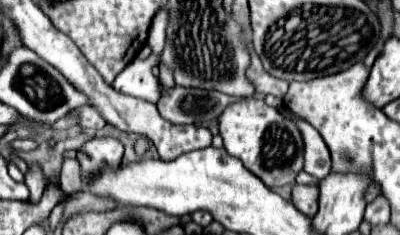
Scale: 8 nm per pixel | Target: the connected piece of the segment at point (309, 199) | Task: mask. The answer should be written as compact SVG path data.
M296 184L292 190L292 204L308 218L314 218L318 210L318 188Z

